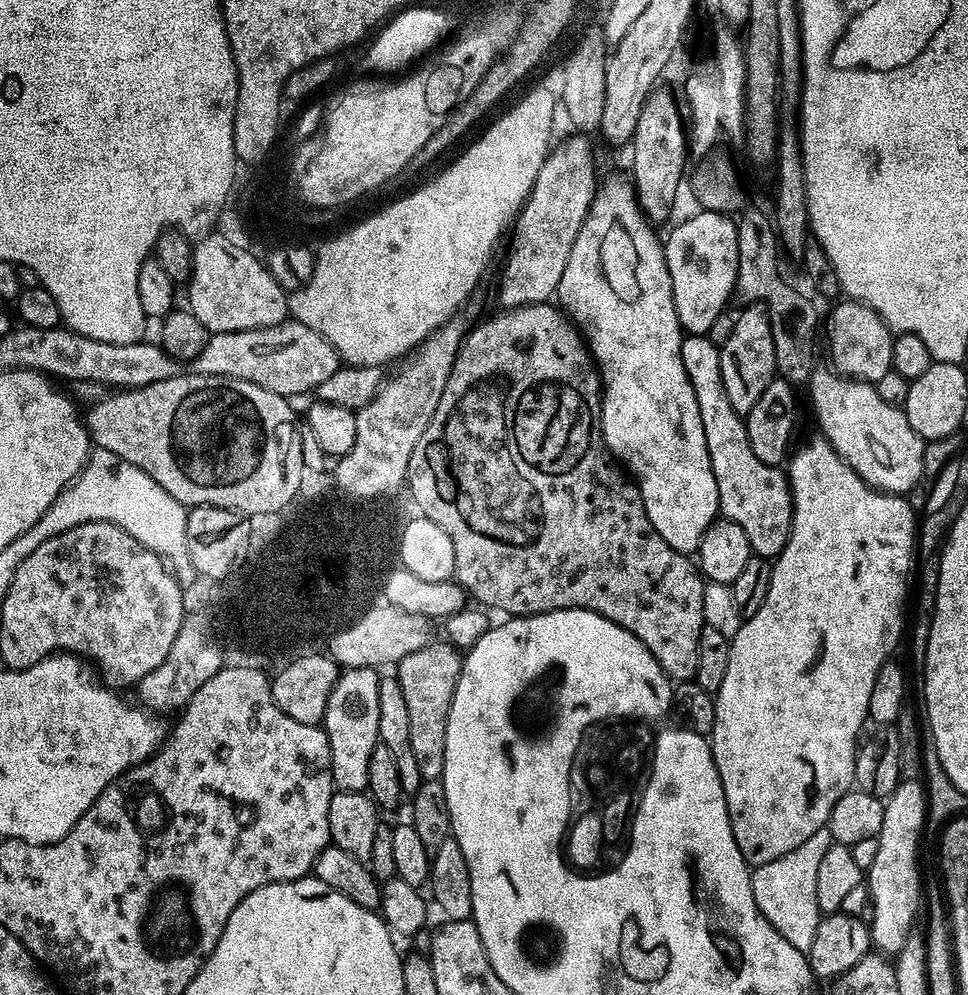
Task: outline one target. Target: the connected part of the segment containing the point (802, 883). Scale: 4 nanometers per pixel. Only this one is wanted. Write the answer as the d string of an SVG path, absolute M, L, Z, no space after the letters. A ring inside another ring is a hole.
M821 826L804 838L802 846L790 850L790 854L780 854L774 862L756 864L751 869L754 902L758 910L766 922L770 922L770 926L774 926L774 930L794 946L794 950L805 954L814 942L814 933L822 919L817 893L818 866L832 843L830 830Z

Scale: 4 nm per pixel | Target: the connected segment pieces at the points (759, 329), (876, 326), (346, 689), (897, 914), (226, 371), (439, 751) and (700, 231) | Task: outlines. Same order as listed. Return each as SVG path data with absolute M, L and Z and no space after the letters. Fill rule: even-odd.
M749 303L741 312L735 313L734 330L730 330L730 338L720 345L720 361L722 362L722 386L726 390L726 398L730 398L730 406L741 414L754 410L754 402L762 395L762 390L770 386L777 375L778 366L774 362L774 338L770 335L770 316L765 304Z
M844 298L836 306L837 308L826 316L831 367L849 380L862 380L865 384L876 385L878 378L892 371L892 329L886 326L884 319L868 304Z
M344 668L326 702L322 721L330 742L332 783L342 792L364 792L370 774L370 753L380 743L378 734L378 686L381 673L374 668Z
M919 779L901 780L884 805L882 830L874 841L876 853L872 865L866 868L872 948L877 953L894 954L902 950L902 942L920 908L920 868L916 865L916 855L920 852L920 835L926 829L927 814L926 788Z
M289 318L283 324L237 332L213 332L204 341L202 351L187 361L189 376L225 376L242 382L254 382L285 398L311 393L326 378L342 367L342 358L326 342L322 332L314 330L303 319Z
M449 642L427 644L422 650L414 650L414 654L406 654L406 658L402 658L400 663L395 665L394 675L398 686L402 686L406 710L410 713L410 751L414 754L414 763L418 765L421 781L440 780L443 777L446 762L446 722L463 665L464 657L461 649Z
M696 210L693 216L688 216L672 233L669 234L668 240L663 241L664 257L666 258L666 264L670 270L670 286L674 290L674 310L678 310L678 322L681 329L685 333L694 336L703 336L710 330L710 326L714 322L714 318L718 318L718 314L722 314L729 307L728 299L733 299L736 291L736 279L738 278L738 224L737 221L731 215L722 212L710 212L707 210Z

